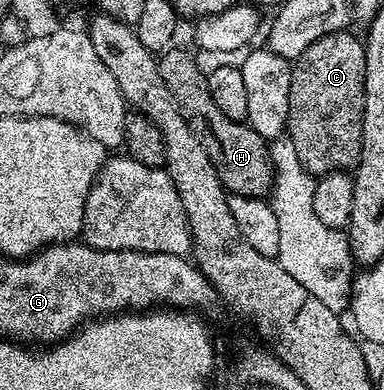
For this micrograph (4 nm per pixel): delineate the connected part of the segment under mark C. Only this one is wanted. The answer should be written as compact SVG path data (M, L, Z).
M351 30L330 32L309 46L294 61L289 86L286 135L312 176L354 169L363 149L365 118L365 58L367 49Z

